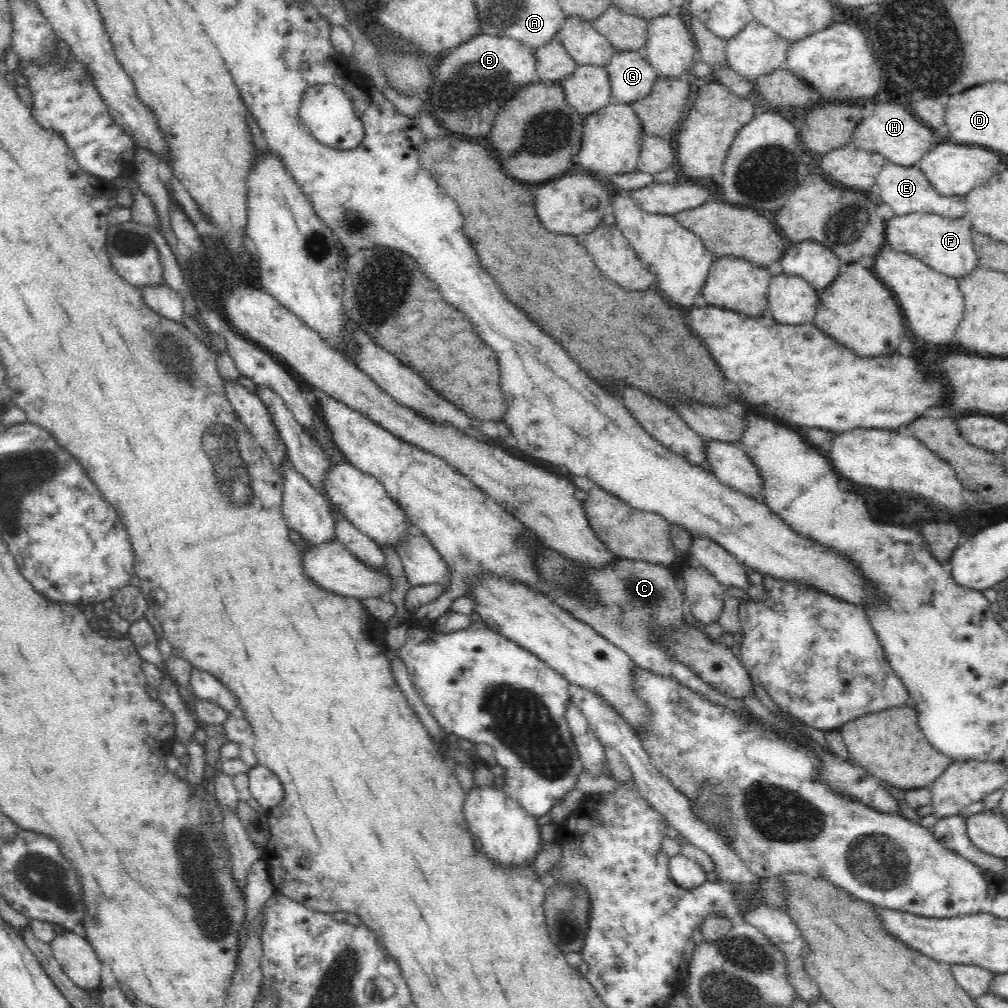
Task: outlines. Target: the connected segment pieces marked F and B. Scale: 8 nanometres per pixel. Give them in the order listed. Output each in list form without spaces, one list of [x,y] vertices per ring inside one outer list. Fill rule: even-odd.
[[[914,212],[904,216],[894,215],[885,223],[885,242],[892,250],[907,252],[919,258],[940,274],[958,278],[970,274],[977,267],[971,237],[973,226],[967,215],[962,218],[942,218],[939,214]]]
[[[482,32],[451,49],[448,55],[438,61],[434,73],[435,77],[429,88],[430,93],[426,94],[428,109],[433,117],[449,130],[449,133],[466,138],[487,135],[491,131],[493,120],[502,105],[511,100],[516,91],[523,86],[539,82],[534,49],[527,48],[521,42],[508,36],[492,36]]]

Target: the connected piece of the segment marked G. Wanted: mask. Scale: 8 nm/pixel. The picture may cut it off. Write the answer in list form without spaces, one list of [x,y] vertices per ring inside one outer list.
[[[643,50],[615,52],[605,69],[615,103],[632,104],[645,98],[659,79]]]

